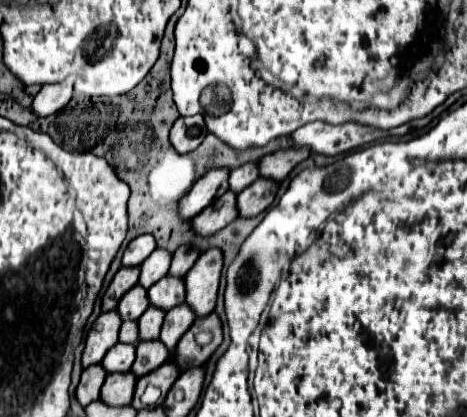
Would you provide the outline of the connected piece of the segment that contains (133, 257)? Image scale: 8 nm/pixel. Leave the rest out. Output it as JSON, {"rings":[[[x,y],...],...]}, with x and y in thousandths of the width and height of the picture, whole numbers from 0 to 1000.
{"rings":[[[304,561],[296,571],[287,571],[261,619],[261,638],[300,638],[334,595],[334,571],[325,571],[325,561]]]}

